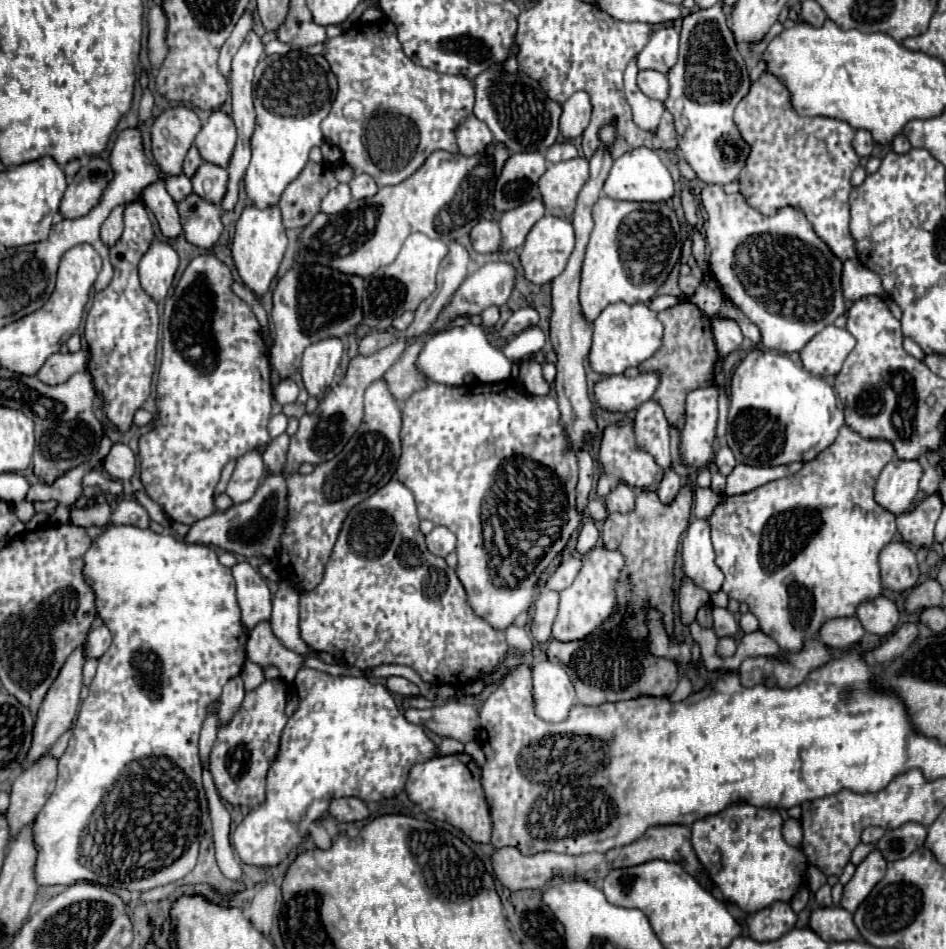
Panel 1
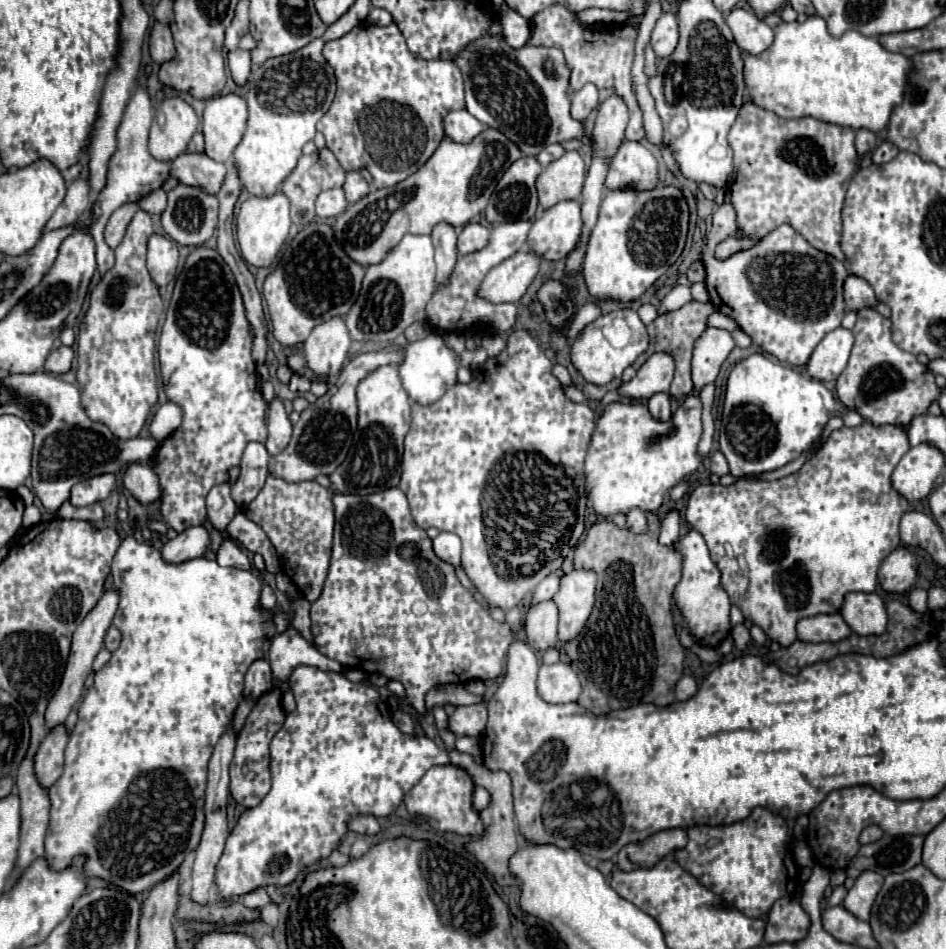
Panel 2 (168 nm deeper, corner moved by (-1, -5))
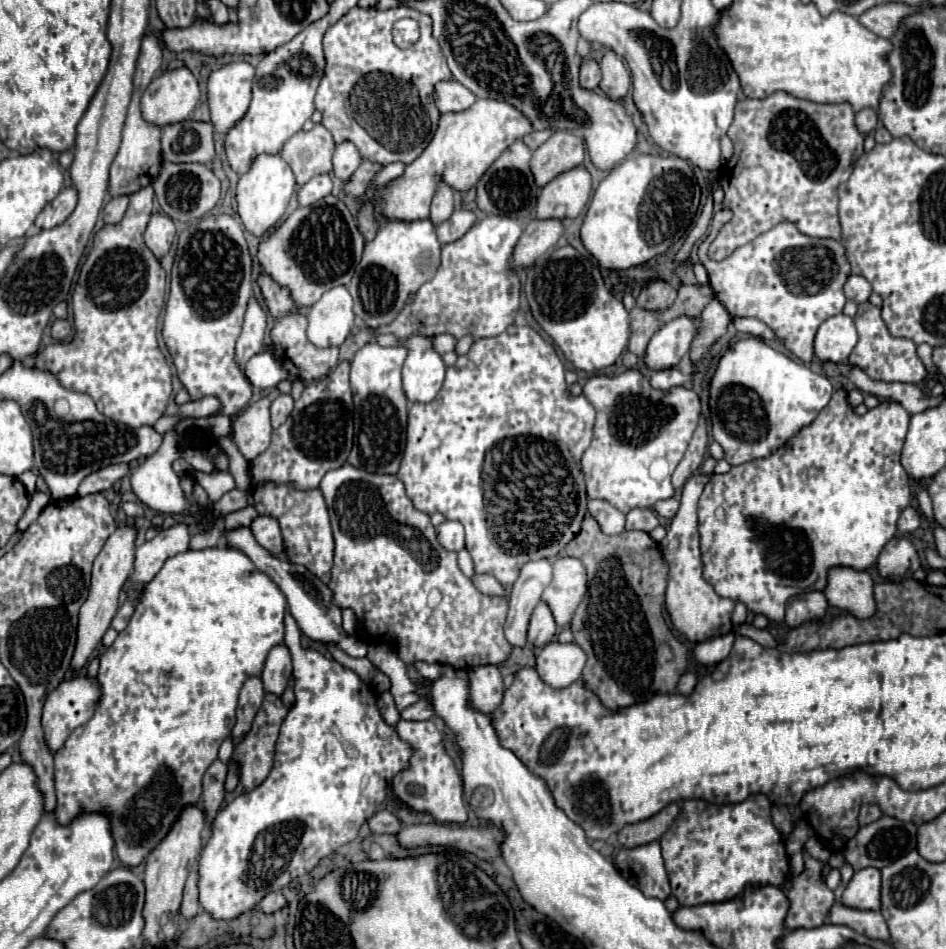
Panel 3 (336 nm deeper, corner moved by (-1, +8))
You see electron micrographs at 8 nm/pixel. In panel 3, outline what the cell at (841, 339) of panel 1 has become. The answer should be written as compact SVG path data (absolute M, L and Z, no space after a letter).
M838 314L822 322L814 340L814 356L822 362L842 364L858 342L854 320L846 314Z

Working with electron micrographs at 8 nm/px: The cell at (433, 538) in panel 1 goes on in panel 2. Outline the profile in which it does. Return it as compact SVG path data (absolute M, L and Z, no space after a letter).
M440 533L434 539L434 553L442 561L458 567L460 565L460 537L456 537L456 533Z

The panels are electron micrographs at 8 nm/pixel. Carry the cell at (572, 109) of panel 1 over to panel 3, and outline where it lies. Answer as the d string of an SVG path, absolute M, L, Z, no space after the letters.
M588 58L580 66L580 86L586 90L596 90L600 84L600 66L596 60Z

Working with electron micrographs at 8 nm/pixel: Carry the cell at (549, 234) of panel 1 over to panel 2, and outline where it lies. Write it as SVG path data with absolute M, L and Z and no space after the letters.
M568 199L552 205L542 213L540 219L532 223L528 233L528 249L540 253L546 259L558 261L566 257L576 241L580 239L582 217L580 217L580 201Z

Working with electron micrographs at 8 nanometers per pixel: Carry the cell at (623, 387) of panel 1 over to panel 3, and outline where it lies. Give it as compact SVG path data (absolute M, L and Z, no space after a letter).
M680 316L664 324L650 340L646 354L644 354L644 364L650 370L666 370L676 366L682 356L690 348L690 340L694 338L696 324L694 320Z

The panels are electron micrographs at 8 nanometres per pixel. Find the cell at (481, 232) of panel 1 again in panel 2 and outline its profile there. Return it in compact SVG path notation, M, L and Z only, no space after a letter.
M468 223L468 225L464 225L460 235L458 235L458 243L456 243L458 253L466 255L466 253L480 251L482 247L486 247L488 237L490 237L490 231L482 223Z

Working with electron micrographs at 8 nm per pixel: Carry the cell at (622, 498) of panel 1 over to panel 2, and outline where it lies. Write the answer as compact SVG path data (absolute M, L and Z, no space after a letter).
M632 509L628 515L626 515L626 519L628 519L628 529L632 531L632 533L644 533L646 529L648 529L648 521L646 521L646 513L644 511L640 511L640 509Z

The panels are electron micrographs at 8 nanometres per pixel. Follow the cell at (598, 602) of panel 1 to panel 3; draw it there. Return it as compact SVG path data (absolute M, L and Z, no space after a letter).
M562 556L554 562L554 578L544 590L542 600L548 602L556 624L568 626L586 594L586 568L580 560Z

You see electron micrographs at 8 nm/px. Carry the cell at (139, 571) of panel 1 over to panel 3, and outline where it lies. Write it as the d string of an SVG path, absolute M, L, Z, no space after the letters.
M204 548L204 550L188 550L182 554L172 556L172 564L164 564L162 570L142 588L134 592L136 596L136 608L134 614L126 626L114 640L114 644L100 654L100 670L98 670L98 684L100 684L100 698L94 708L94 716L78 726L66 744L54 754L54 782L56 782L56 794L58 804L54 810L56 822L62 826L68 826L74 818L100 812L110 818L110 832L114 838L114 852L118 860L134 868L146 860L146 856L168 836L174 822L180 818L182 810L186 806L196 806L202 796L202 776L208 770L208 764L216 760L218 748L226 736L230 736L234 724L236 724L236 708L238 708L238 692L248 676L256 676L262 672L266 654L272 646L282 644L284 640L284 612L288 608L286 596L280 592L280 588L264 574L260 572L254 562L240 550L234 548Z

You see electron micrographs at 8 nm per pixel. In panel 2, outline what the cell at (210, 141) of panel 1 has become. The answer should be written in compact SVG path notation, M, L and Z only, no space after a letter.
M236 93L216 95L206 101L202 129L206 137L206 155L214 161L228 163L232 151L246 131L246 101Z

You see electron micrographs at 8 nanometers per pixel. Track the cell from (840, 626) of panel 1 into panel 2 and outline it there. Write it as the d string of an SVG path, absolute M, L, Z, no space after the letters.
M840 613L832 615L816 615L800 619L796 625L798 639L804 643L822 643L822 641L840 641L846 639L852 631L840 617Z

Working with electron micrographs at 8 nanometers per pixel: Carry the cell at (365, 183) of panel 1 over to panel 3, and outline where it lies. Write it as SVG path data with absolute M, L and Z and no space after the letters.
M344 142L344 144L336 146L332 162L334 162L334 176L346 182L358 170L358 166L362 164L362 158L360 158L360 152L356 150L354 144Z

